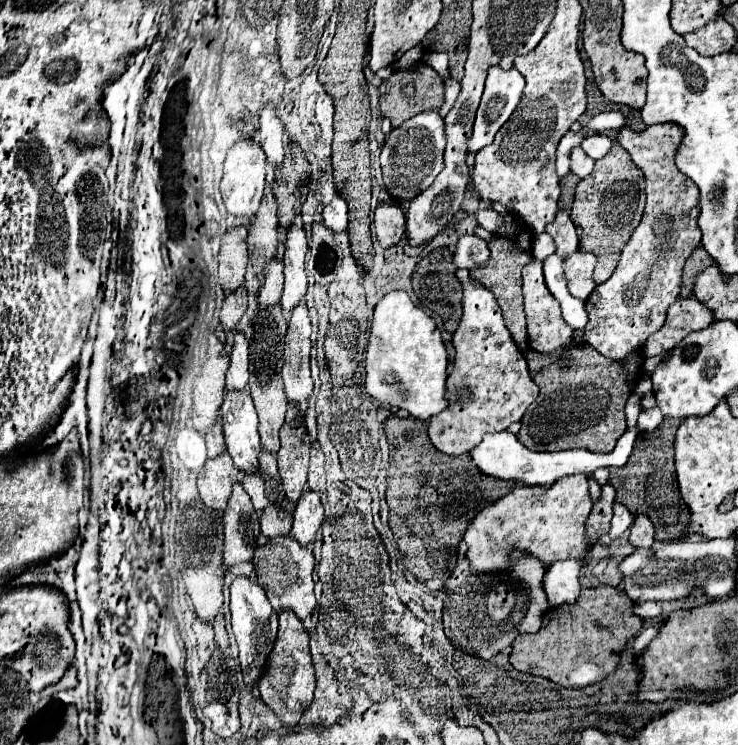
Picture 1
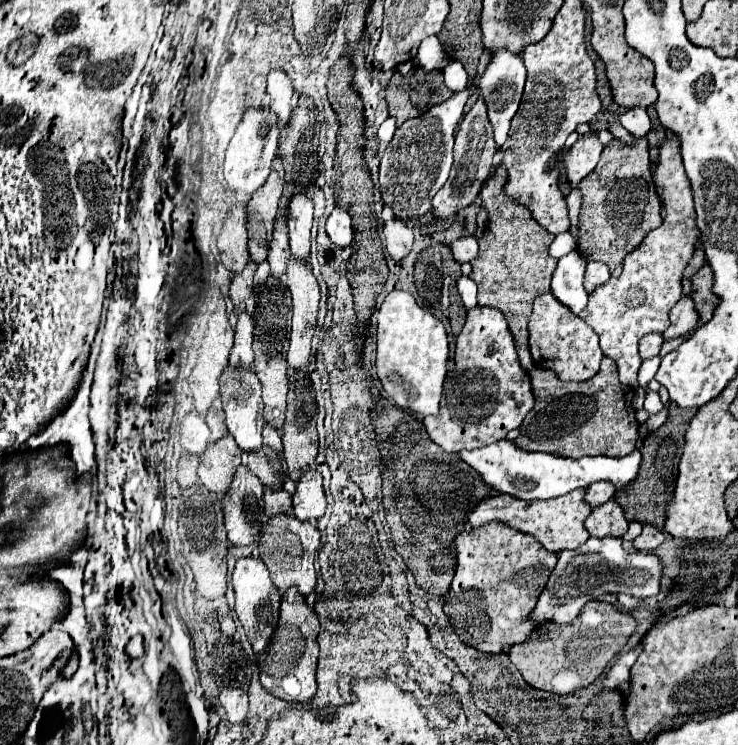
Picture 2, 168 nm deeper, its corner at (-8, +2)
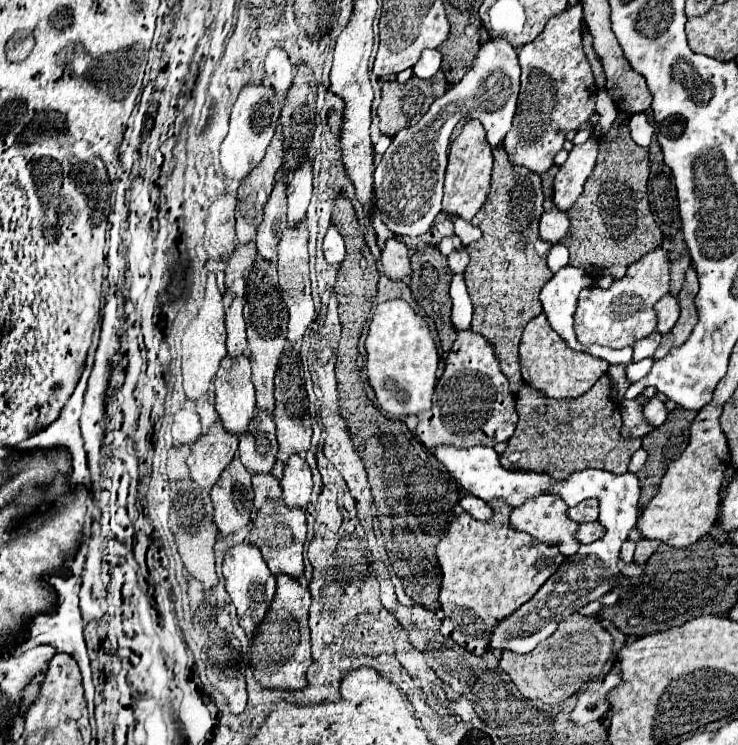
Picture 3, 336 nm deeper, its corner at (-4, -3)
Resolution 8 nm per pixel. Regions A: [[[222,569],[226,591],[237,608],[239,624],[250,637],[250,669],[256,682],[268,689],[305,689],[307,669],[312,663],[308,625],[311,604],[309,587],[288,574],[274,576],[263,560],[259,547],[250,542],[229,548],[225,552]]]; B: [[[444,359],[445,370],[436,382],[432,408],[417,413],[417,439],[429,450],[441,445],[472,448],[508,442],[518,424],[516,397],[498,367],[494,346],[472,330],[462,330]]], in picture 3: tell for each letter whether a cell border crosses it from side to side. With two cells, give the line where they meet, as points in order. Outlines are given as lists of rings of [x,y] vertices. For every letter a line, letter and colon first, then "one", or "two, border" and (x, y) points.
A: two, border (276, 577), (274, 594), (268, 609), (251, 633), (251, 637)
B: one

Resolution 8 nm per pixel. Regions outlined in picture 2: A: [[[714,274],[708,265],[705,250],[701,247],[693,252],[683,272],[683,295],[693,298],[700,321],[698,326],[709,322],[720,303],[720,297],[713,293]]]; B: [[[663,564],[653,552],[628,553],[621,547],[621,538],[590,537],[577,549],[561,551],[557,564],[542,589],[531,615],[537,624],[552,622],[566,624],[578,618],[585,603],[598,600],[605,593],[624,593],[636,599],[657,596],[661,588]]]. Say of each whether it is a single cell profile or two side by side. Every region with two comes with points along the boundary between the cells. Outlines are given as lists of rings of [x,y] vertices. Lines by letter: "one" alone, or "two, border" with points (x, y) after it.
A: two, border (707, 265), (705, 264), (691, 278), (690, 295)
B: one

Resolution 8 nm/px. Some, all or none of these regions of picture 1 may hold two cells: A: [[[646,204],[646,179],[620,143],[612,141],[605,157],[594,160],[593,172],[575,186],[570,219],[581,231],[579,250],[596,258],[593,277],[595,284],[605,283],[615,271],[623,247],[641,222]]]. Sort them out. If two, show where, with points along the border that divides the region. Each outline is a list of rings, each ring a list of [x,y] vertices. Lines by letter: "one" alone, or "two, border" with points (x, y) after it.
A: one

